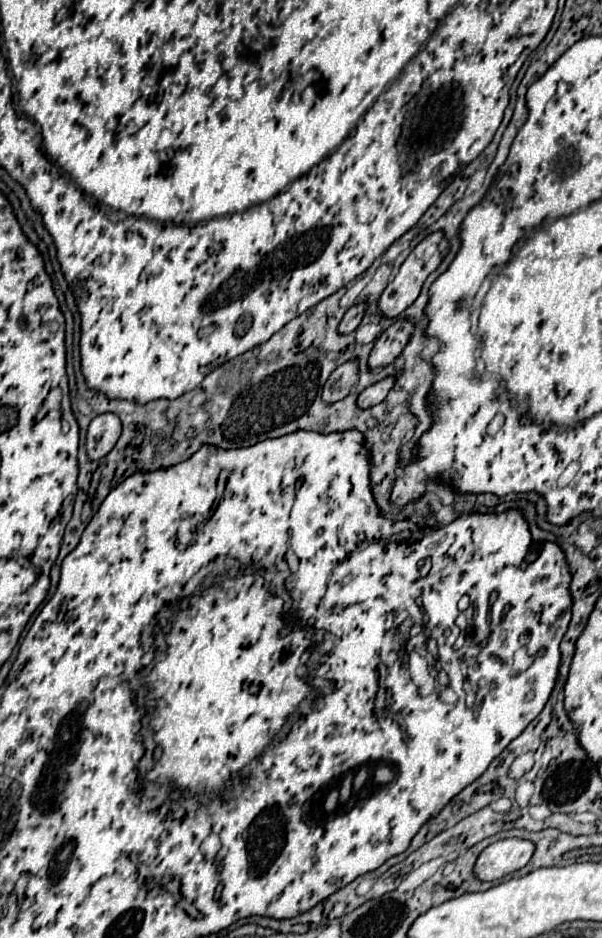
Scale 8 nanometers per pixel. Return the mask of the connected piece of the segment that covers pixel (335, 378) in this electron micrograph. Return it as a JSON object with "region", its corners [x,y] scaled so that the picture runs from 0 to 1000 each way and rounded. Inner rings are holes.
{"region":[[[581,383],[578,387],[568,387],[565,391],[558,391],[558,396],[545,402],[542,410],[538,410],[538,419],[535,419],[535,425],[542,430],[555,430],[555,428],[565,428],[571,425],[588,408],[595,404],[595,383]]]}

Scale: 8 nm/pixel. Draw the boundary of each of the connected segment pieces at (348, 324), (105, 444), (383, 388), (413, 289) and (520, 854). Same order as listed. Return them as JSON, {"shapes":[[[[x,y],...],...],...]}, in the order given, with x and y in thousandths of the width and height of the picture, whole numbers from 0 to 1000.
{"shapes":[[[[598,321],[598,323],[585,325],[585,327],[571,334],[571,338],[568,338],[568,342],[565,342],[565,355],[585,355],[585,353],[598,346],[608,329],[611,329],[611,321]]],[[[173,440],[163,442],[150,449],[146,455],[146,464],[143,464],[143,479],[146,479],[146,487],[150,489],[166,489],[173,487],[189,472],[196,470],[203,459],[203,451],[196,447],[196,442],[186,440]]],[[[645,400],[645,404],[631,404],[628,408],[608,413],[608,415],[598,419],[598,423],[595,423],[595,432],[598,432],[598,434],[628,432],[628,430],[638,428],[641,421],[651,417],[654,406],[658,406],[658,400]]],[[[721,246],[711,253],[704,253],[684,265],[684,270],[674,274],[674,278],[668,280],[664,289],[648,300],[648,304],[638,308],[638,312],[631,317],[631,332],[635,332],[635,336],[641,336],[641,338],[661,338],[664,334],[671,334],[691,321],[691,317],[698,314],[698,308],[701,308],[708,295],[728,287],[728,283],[744,272],[744,268],[748,268],[748,259],[744,259],[738,246]]],[[[831,894],[811,901],[791,918],[797,939],[824,939],[867,926],[887,912],[887,899],[877,894]]]]}

